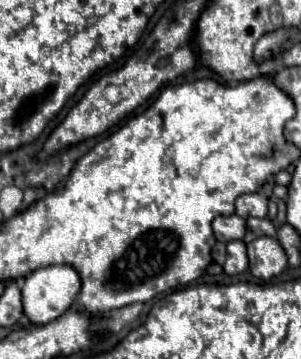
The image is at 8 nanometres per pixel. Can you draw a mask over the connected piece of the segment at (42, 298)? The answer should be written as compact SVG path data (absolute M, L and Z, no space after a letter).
M54 265L54 267L46 267L30 273L20 287L22 287L22 307L28 321L32 325L48 325L70 309L80 289L80 277L68 265Z

